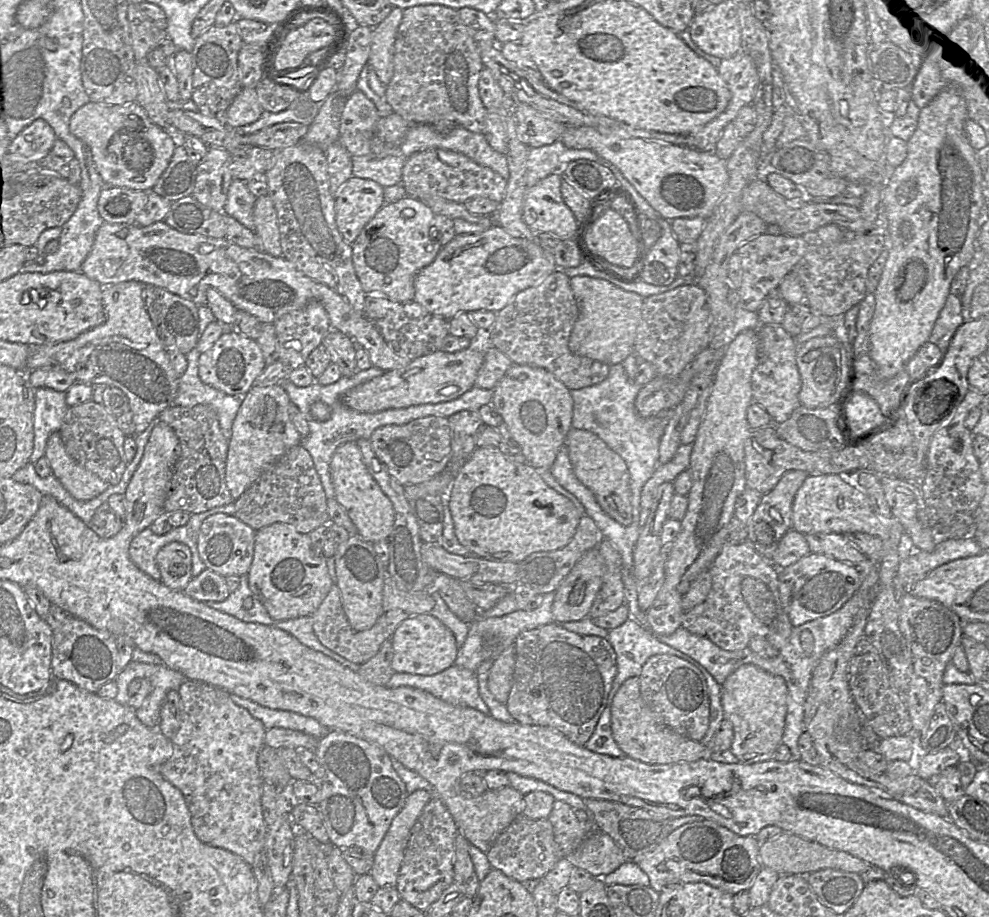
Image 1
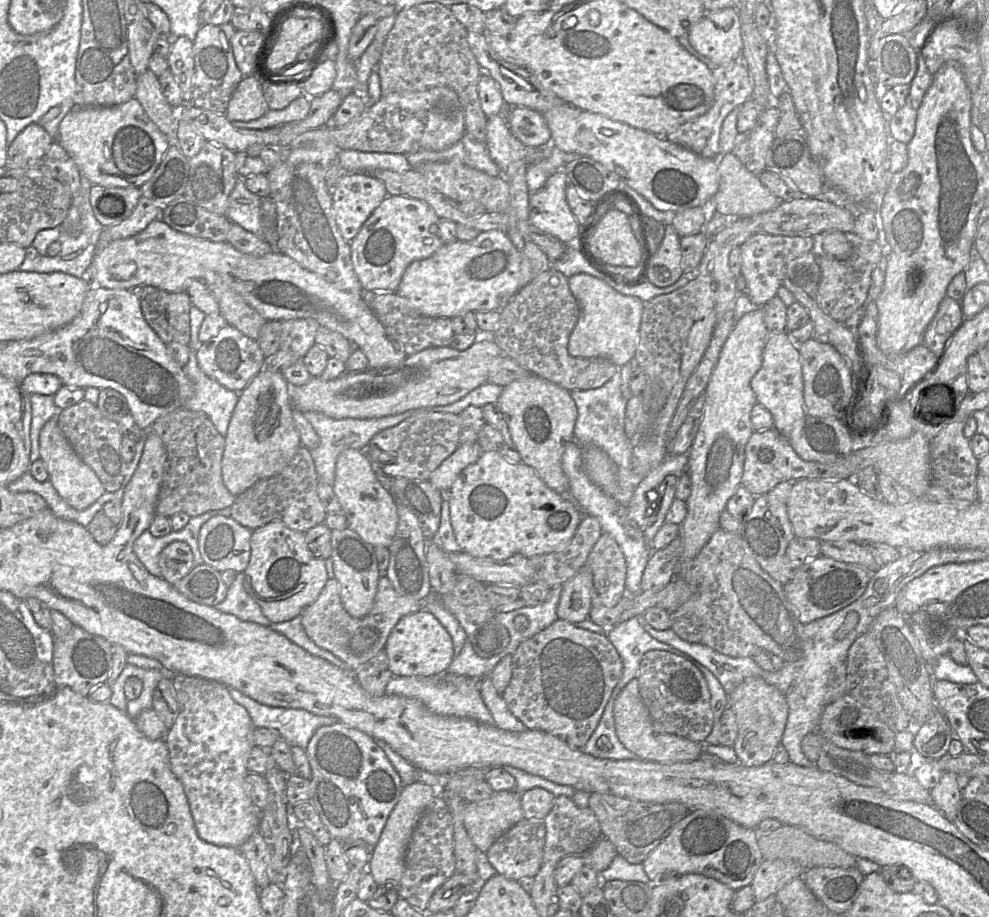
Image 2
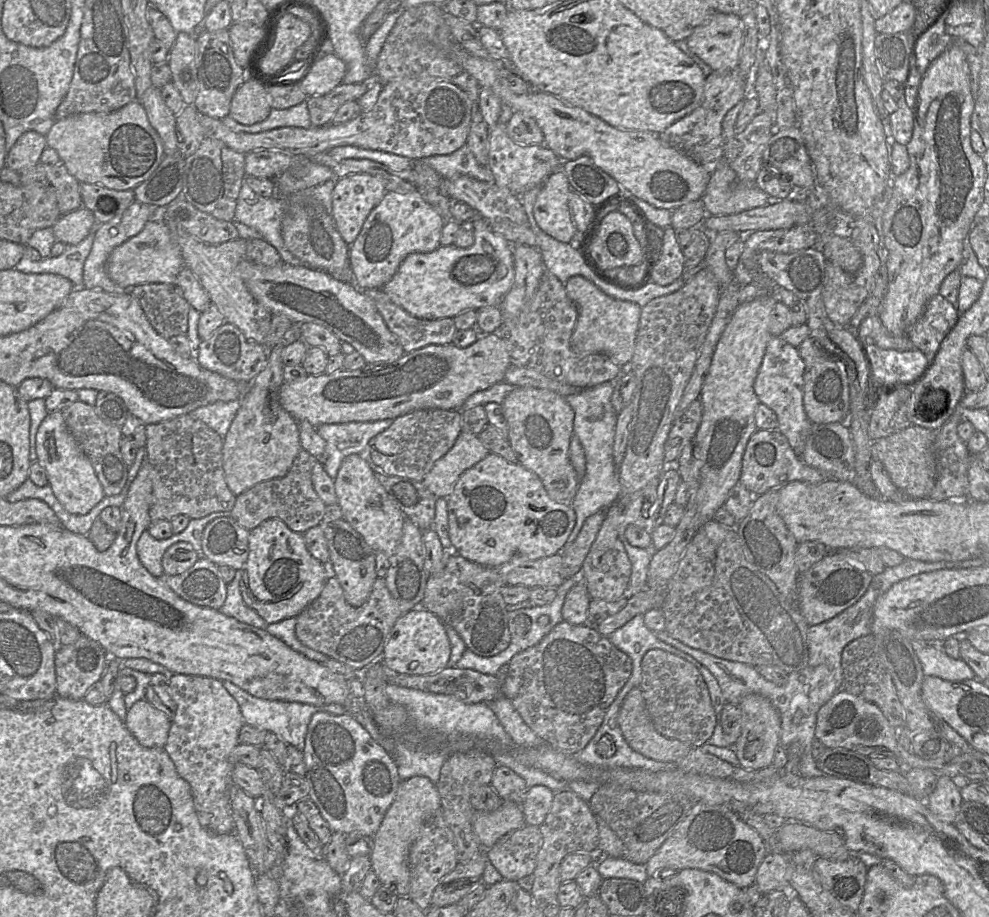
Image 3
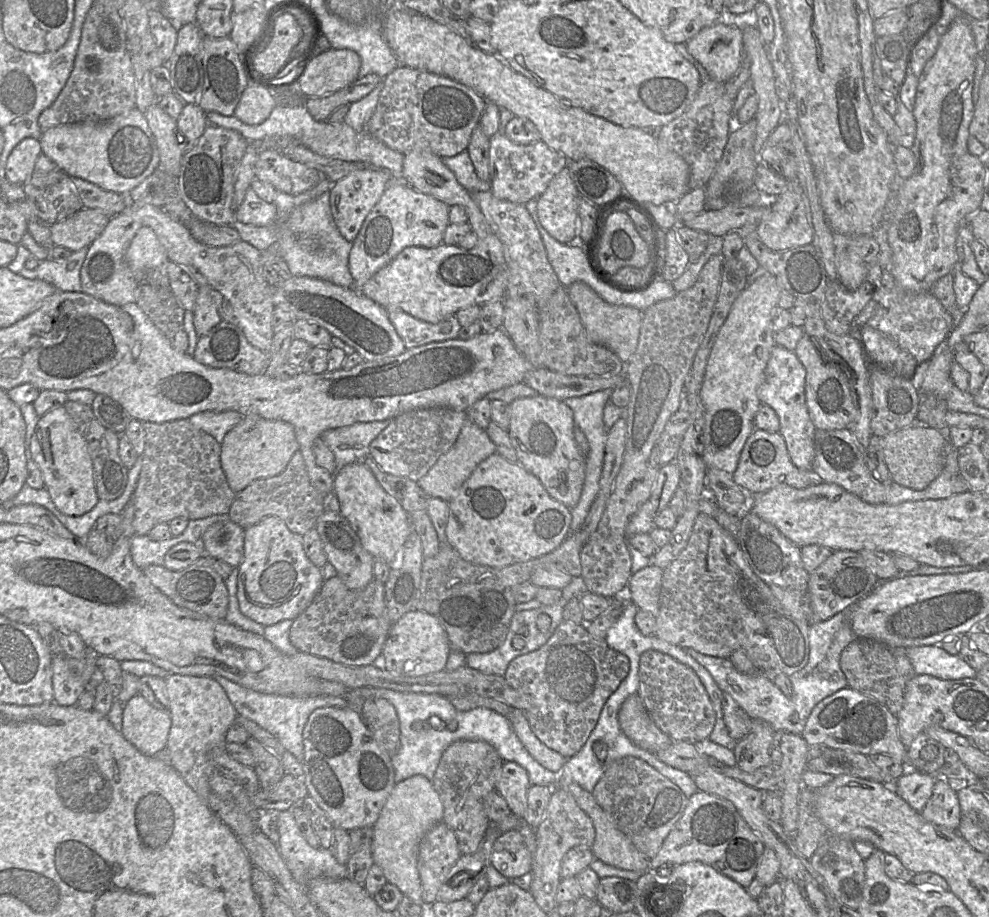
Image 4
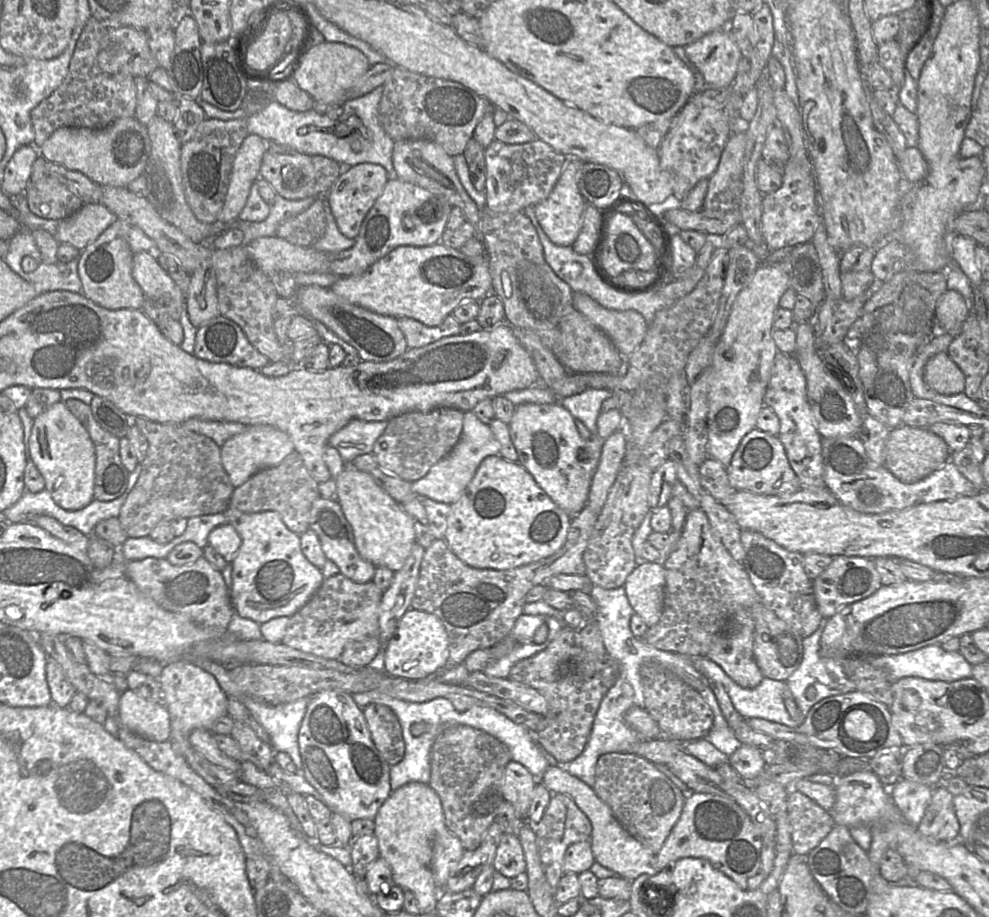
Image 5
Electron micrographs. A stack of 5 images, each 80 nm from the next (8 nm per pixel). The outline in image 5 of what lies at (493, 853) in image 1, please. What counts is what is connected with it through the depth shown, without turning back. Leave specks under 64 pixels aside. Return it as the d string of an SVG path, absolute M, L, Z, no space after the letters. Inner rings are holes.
M513 834L501 836L492 866L509 879L526 871L524 852L518 836Z

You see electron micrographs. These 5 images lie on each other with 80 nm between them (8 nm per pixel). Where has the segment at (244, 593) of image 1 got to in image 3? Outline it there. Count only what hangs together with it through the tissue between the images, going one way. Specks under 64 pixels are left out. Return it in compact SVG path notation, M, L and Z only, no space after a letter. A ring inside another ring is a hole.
M236 569L235 577L227 583L227 597L219 610L224 615L233 617L240 622L266 630L268 623L254 609L247 606L242 598L241 578L242 569Z

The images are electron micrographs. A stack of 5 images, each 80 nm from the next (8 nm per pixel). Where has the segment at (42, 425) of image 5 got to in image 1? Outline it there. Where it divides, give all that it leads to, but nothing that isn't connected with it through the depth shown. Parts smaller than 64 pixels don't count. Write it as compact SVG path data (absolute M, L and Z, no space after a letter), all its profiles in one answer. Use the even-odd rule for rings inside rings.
M60 431L49 436L44 456L49 462L52 474L77 500L93 499L109 487L109 484L81 467L68 455Z

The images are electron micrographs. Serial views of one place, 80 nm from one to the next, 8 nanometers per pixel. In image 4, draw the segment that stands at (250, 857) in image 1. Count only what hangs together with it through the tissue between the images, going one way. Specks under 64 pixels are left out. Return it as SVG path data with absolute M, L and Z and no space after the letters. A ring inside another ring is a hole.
M169 673L164 679L171 715L166 744L168 762L197 795L208 803L209 795L213 793L209 779L215 771L211 751L227 743L226 733L236 722L238 713L214 677Z

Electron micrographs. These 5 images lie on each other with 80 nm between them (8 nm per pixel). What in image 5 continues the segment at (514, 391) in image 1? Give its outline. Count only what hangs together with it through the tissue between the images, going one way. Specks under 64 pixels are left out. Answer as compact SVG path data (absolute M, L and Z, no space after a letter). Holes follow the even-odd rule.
M560 401L552 404L517 405L509 423L509 430L518 453L518 463L569 516L580 513L588 502L592 479L602 454L603 441L598 437L583 439L576 428L575 418Z

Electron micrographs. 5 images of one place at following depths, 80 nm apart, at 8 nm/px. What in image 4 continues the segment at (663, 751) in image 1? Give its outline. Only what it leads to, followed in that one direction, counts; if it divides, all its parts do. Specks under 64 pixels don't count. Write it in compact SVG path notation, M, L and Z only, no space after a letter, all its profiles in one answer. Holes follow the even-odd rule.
M639 694L628 696L618 712L622 732L636 746L656 753L668 748L673 740L650 717Z

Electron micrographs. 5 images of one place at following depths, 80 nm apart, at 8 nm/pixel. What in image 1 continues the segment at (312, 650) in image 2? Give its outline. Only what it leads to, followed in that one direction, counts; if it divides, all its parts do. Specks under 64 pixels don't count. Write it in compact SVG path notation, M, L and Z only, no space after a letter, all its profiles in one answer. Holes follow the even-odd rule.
M301 616L277 621L273 626L288 632L303 645L325 654L353 671L357 672L360 668L361 664L351 662L321 644L313 631L312 616Z

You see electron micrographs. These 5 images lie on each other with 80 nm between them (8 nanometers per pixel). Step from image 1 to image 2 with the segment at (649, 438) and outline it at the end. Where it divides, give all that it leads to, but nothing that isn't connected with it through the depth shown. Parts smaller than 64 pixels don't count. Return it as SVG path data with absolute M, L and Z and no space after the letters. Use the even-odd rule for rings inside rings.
M620 367L601 387L587 390L569 391L577 407L577 419L574 426L574 440L581 446L594 445L605 451L618 467L618 486L614 499L627 506L633 493L644 476L633 472L631 467L632 445L625 434L625 411L628 399L621 392Z

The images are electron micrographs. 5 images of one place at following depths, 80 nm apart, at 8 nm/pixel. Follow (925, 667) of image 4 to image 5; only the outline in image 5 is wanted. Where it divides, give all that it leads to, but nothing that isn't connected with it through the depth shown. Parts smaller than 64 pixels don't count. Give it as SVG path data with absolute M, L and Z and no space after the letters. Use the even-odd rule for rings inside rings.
M929 645L902 654L867 656L876 668L885 669L892 680L918 677L953 682L972 677L972 666L959 651L947 652L941 645Z

